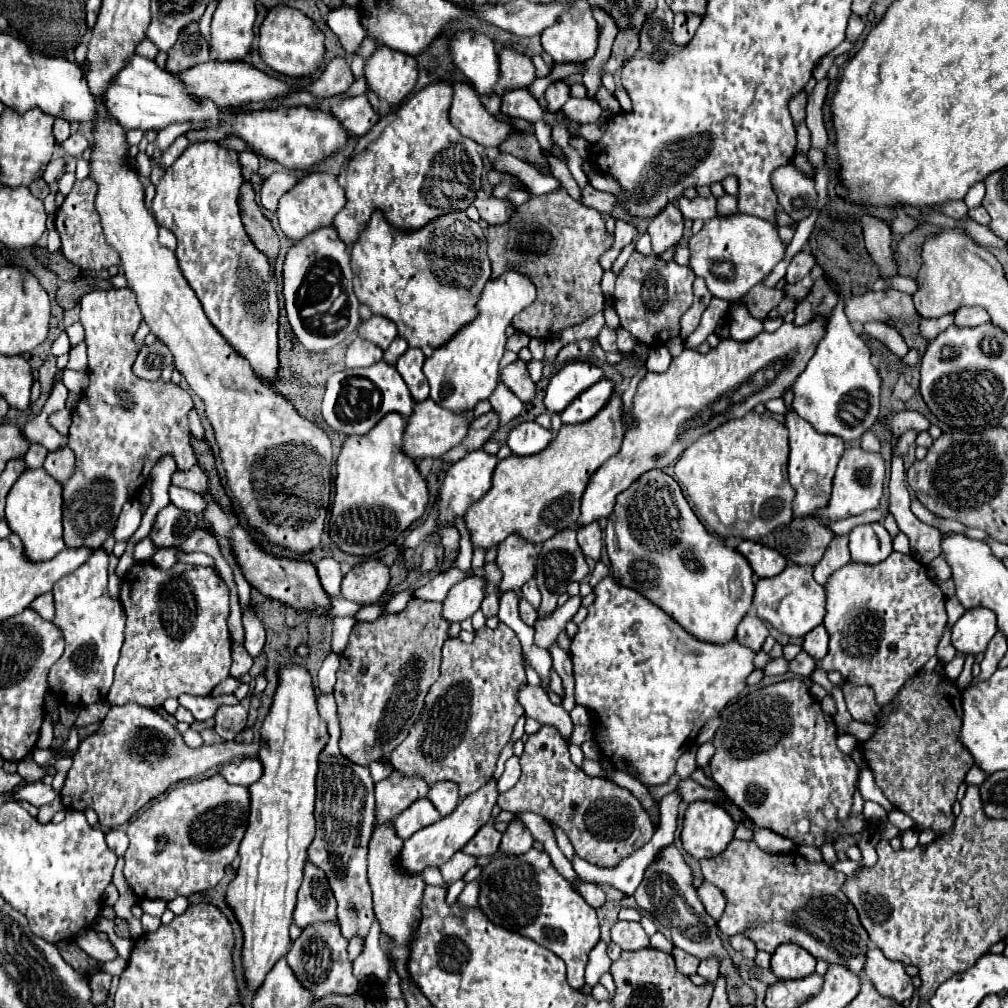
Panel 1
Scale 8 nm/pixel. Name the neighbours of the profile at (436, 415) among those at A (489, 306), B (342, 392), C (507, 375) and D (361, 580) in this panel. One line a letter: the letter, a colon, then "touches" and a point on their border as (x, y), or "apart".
A: touches (447, 409)
B: touches (412, 410)
C: apart
D: apart

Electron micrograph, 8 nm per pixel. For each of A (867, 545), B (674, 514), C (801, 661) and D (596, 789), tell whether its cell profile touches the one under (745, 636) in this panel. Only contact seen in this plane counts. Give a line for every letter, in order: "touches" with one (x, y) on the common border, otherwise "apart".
A: apart
B: touches (740, 622)
C: apart
D: apart

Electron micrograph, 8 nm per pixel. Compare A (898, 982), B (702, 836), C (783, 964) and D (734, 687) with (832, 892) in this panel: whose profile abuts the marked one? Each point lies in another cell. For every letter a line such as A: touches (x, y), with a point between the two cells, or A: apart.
A: touches (865, 960)
B: touches (718, 854)
C: touches (796, 944)
D: apart

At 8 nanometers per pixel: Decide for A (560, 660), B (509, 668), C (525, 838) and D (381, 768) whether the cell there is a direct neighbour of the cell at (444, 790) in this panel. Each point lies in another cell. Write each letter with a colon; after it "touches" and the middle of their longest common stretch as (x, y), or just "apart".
A: apart
B: touches (449, 780)
C: apart
D: apart

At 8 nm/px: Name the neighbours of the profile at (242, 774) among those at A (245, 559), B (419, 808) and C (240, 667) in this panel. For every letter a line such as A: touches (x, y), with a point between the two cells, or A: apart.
A: apart
B: apart
C: apart

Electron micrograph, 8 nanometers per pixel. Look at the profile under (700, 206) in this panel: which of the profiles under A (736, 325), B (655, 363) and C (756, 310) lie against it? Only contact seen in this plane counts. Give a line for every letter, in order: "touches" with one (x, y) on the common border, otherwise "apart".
A: apart
B: apart
C: apart

